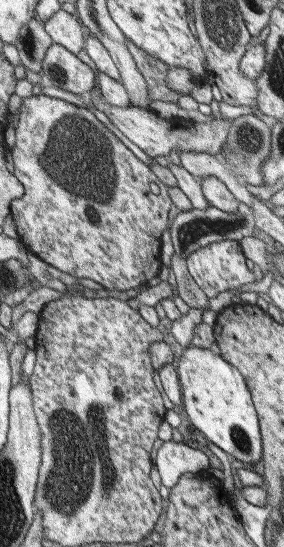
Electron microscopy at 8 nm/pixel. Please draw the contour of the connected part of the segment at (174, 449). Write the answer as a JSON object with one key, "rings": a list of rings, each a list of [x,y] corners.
{"rings":[[[165,441],[157,450],[155,464],[159,470],[163,488],[173,488],[181,476],[210,469],[210,458],[201,449],[193,449],[186,443]]]}

